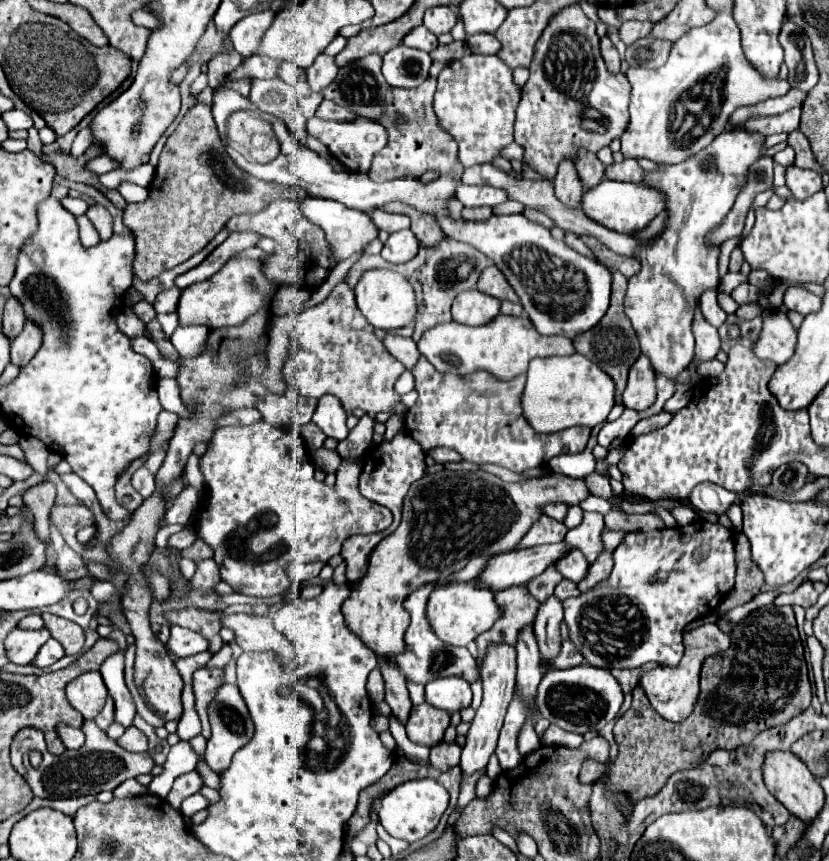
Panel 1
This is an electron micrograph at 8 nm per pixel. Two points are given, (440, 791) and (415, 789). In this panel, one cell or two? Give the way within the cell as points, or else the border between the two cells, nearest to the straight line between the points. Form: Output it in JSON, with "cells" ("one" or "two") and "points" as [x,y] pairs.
{"cells":"one","points":[[428,788]]}

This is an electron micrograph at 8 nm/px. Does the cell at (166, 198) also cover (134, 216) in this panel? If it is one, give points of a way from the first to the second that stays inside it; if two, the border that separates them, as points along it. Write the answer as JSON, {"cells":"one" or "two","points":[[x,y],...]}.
{"cells":"one","points":[[150,204]]}

